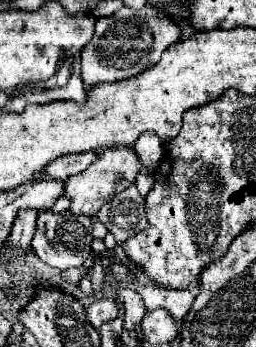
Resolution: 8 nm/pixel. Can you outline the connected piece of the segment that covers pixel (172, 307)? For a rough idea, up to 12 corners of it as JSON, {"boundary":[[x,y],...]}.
{"boundary":[[138,286],[146,310],[164,308],[178,322],[194,302],[192,292]]}

